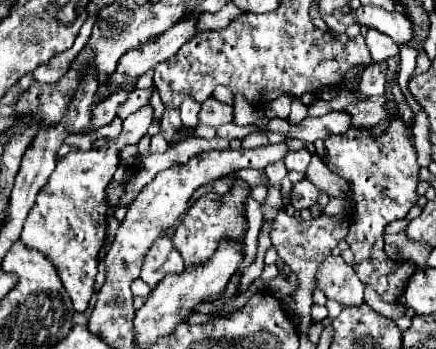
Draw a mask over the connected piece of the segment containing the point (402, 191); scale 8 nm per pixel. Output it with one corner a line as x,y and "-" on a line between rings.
393,118
381,136
373,136
367,128
349,128
345,134
325,140
329,170
347,178
353,190
355,210
349,220
349,234
345,236
355,254
353,268
359,280
371,286
385,302
395,302
403,294
411,274
417,270
415,264
389,260
383,252
383,234
387,224
407,216
417,200
417,152
413,148
413,136
409,136
405,130
413,130
413,124
407,126
403,118

